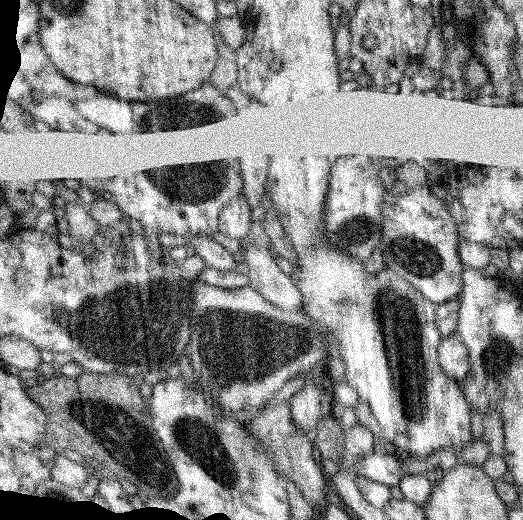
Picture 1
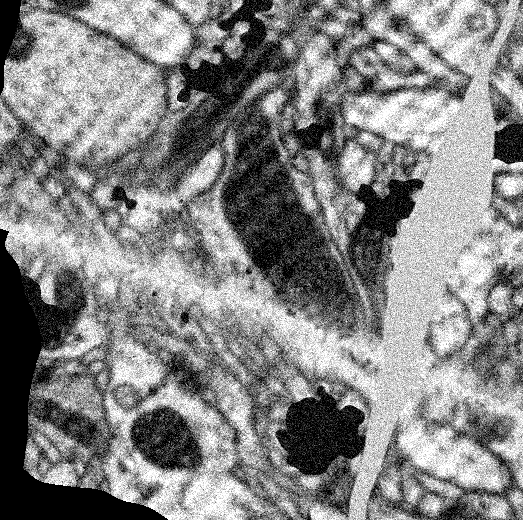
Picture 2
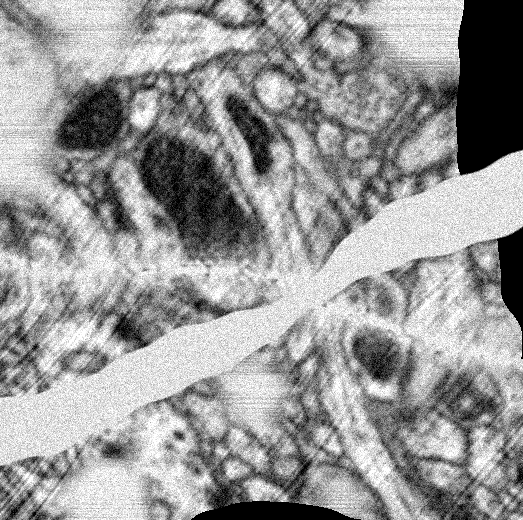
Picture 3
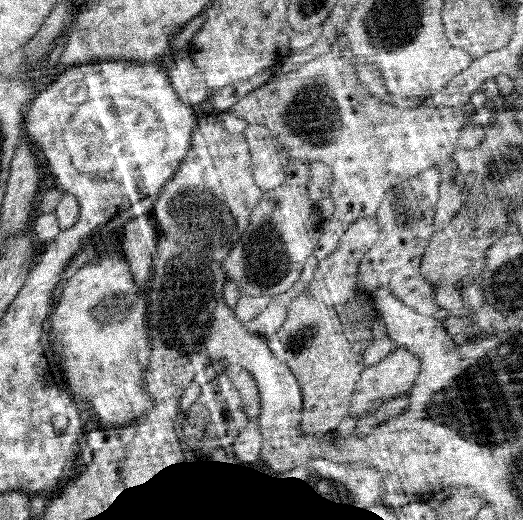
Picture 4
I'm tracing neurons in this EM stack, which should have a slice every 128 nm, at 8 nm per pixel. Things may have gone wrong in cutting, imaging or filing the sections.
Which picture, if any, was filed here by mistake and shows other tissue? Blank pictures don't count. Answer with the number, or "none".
4

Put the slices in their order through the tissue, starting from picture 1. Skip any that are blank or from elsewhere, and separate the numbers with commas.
1, 2, 3

